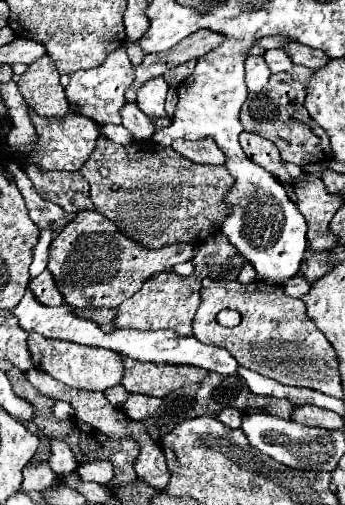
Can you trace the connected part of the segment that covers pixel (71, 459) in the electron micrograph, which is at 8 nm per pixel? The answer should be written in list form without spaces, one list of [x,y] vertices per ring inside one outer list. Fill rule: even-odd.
[[[51,440],[51,456],[49,456],[47,462],[49,462],[51,470],[61,478],[69,476],[77,468],[75,456],[63,440]]]

